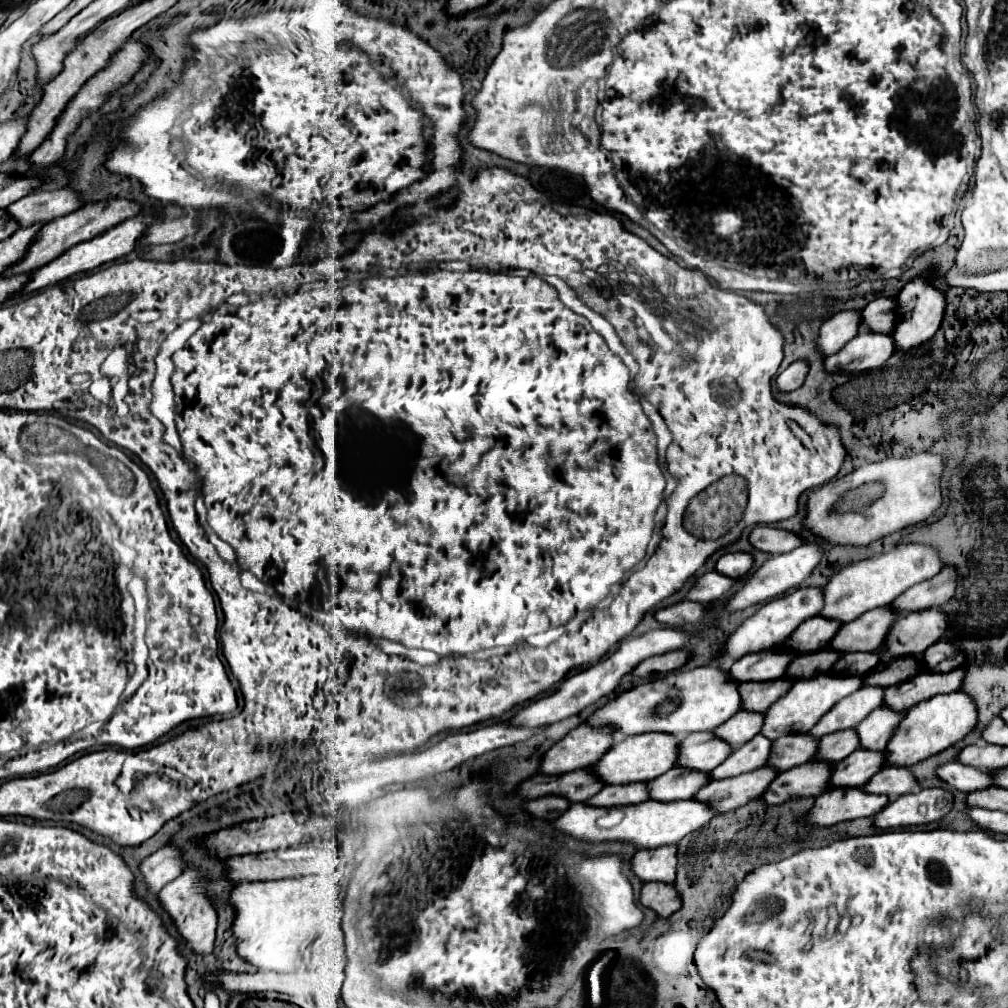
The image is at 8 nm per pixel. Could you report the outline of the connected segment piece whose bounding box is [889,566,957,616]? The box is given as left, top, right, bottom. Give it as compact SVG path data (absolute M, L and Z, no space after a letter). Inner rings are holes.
M947 566L931 580L925 580L905 590L901 596L897 596L897 600L893 600L893 604L889 604L889 608L897 616L901 616L907 612L919 612L919 610L943 606L953 596L955 586L957 586L957 572L955 568Z

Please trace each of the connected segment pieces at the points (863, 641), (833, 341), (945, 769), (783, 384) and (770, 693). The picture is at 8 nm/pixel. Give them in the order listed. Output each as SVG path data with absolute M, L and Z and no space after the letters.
M875 608L865 612L853 622L843 624L827 648L835 652L873 652L881 648L889 626L895 622L895 614L889 608Z
M859 310L837 312L835 316L831 316L829 320L825 320L821 324L817 340L815 340L815 348L819 350L819 354L823 358L835 354L857 334L859 324L861 324L861 312Z
M945 762L941 764L935 774L961 792L975 792L981 788L993 786L993 776L989 770L979 770L971 766L963 766L959 762Z
M793 362L787 370L783 370L781 374L777 374L777 378L775 378L777 390L779 392L785 392L785 394L797 390L803 384L803 380L805 380L807 370L809 368L807 368L805 362Z
M777 678L777 680L769 680L769 682L743 682L743 684L739 684L741 710L763 714L791 686L793 686L793 680L787 680L787 678Z

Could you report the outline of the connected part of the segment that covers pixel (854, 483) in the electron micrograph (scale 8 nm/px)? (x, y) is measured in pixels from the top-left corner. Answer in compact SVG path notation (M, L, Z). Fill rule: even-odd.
M925 452L911 458L863 464L843 478L829 480L829 484L809 492L803 530L833 546L867 546L901 528L925 522L941 504L941 464L941 456ZM869 492L871 498L867 496Z

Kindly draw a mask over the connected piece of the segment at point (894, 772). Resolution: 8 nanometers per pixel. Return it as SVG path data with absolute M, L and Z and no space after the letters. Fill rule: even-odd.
M885 768L881 772L877 772L865 788L865 792L873 792L873 794L885 794L891 800L911 792L917 786L915 776L909 772L909 768Z

